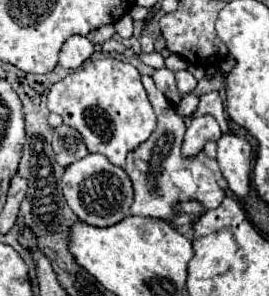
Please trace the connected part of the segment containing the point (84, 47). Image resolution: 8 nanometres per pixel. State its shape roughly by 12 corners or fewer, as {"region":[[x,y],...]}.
{"region":[[82,35],[70,37],[60,51],[64,69],[78,69],[94,55]]}

